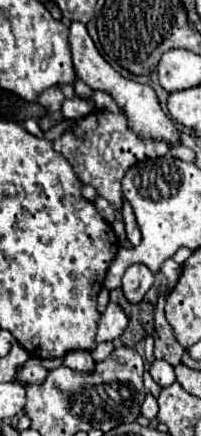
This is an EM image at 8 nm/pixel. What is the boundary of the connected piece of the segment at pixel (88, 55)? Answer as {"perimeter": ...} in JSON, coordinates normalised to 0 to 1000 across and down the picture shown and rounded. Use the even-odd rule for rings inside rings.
{"perimeter":[[[363,50],[353,55],[353,73],[343,73],[343,101],[353,101],[353,124],[363,124],[363,151],[383,174],[463,206],[502,206],[552,216],[552,225],[582,234],[582,243],[612,252],[612,261],[632,266],[642,294],[662,294],[662,303],[682,303],[682,312],[701,312],[711,321],[811,321],[831,330],[900,330],[900,303],[881,298],[881,289],[861,284],[861,275],[801,252],[801,239],[781,229],[771,206],[741,193],[692,193],[672,183],[632,183],[612,179],[582,161],[562,161],[562,151],[542,142],[512,138],[512,128],[493,124],[483,106],[463,101],[453,83],[433,78],[423,55],[403,50]]]}

